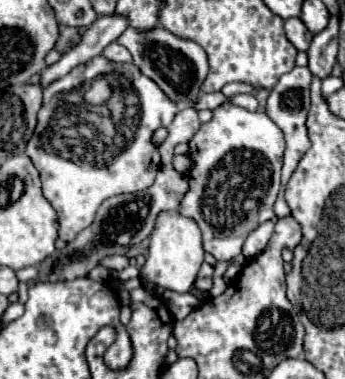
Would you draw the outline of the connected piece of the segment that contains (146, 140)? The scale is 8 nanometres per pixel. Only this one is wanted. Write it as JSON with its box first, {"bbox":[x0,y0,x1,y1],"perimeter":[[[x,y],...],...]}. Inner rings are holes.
{"bbox":[26,57,178,241],"perimeter":[[[96,57],[88,65],[74,67],[74,71],[70,71],[70,75],[66,75],[66,79],[58,79],[54,83],[50,83],[50,87],[44,89],[44,103],[42,103],[42,109],[38,113],[38,125],[36,125],[36,131],[34,131],[34,135],[26,147],[26,155],[32,159],[34,167],[40,173],[42,193],[48,199],[48,203],[54,207],[54,211],[58,213],[58,223],[60,223],[58,235],[64,241],[74,239],[74,235],[78,231],[86,229],[92,223],[94,211],[100,207],[100,203],[104,199],[120,195],[120,193],[138,193],[138,191],[150,187],[150,183],[154,183],[154,177],[160,169],[160,155],[158,155],[158,147],[152,143],[152,133],[158,127],[168,127],[172,123],[174,115],[178,113],[176,103],[170,101],[168,95],[150,77],[146,77],[134,63],[126,63],[126,65],[110,63],[110,71],[122,71],[122,75],[130,75],[130,89],[136,93],[136,101],[138,101],[136,107],[130,107],[130,109],[134,109],[134,115],[130,117],[132,125],[130,123],[116,123],[116,125],[122,125],[122,151],[94,151],[94,149],[86,147],[82,143],[80,133],[76,131],[76,127],[78,127],[78,113],[74,111],[76,103],[68,103],[66,99],[70,97],[70,93],[74,89],[80,89],[82,83],[96,79],[98,75],[110,75],[104,71],[104,67],[106,67],[104,57]]]}

